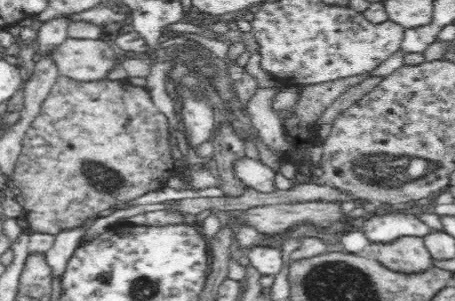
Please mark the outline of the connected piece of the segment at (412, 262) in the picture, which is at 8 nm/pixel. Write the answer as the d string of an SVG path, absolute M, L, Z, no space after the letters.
M406 236L390 245L370 243L365 251L382 268L404 276L418 276L432 270L432 256L422 238Z

